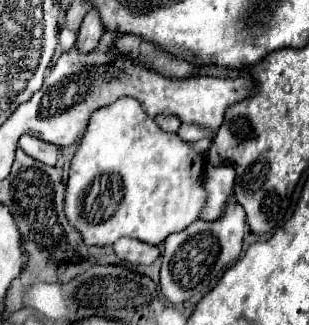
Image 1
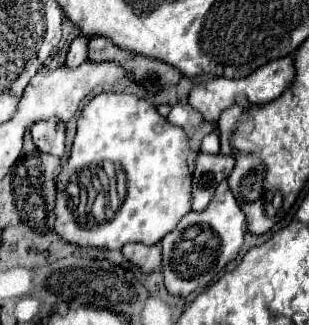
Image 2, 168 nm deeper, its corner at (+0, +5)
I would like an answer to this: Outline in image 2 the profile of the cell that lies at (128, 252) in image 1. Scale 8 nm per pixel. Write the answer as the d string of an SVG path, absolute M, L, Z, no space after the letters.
M127 243L121 253L135 265L139 265L145 273L157 269L161 265L159 245L143 245L143 243Z

